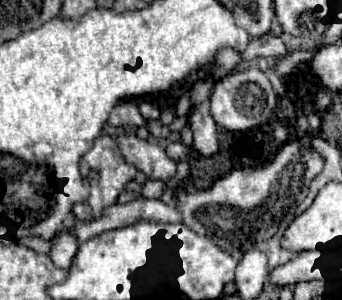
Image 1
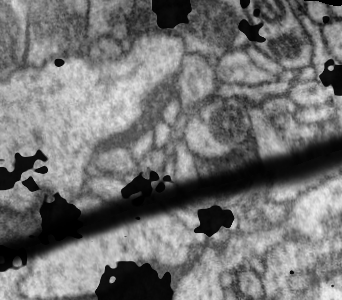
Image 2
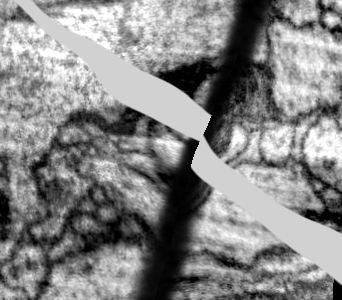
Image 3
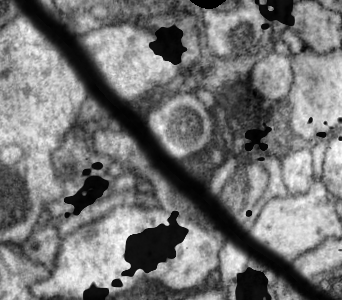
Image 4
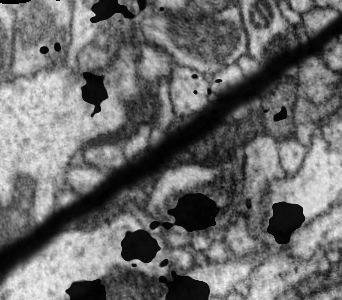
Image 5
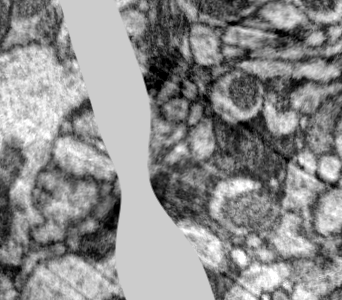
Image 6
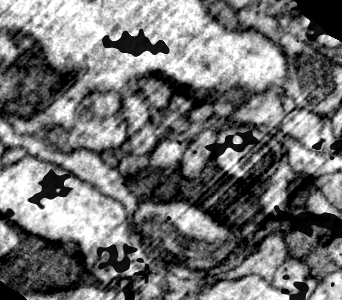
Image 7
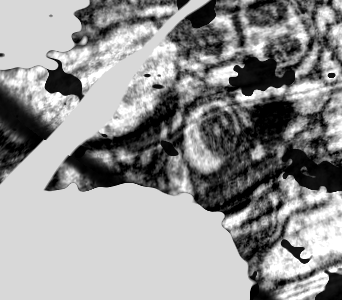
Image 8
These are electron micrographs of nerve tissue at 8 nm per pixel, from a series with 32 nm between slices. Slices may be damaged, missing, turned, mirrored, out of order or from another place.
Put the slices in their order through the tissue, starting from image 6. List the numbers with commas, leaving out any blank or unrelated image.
6, 5, 2, 7, 8, 1, 4, 3

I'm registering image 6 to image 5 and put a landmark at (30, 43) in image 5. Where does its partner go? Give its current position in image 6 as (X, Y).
(27, 14)

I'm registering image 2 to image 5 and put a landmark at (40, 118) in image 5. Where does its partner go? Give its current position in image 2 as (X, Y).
(50, 110)

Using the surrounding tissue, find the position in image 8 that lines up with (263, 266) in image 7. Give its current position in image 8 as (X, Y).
(289, 205)

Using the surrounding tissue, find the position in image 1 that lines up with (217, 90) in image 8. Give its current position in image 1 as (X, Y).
(256, 62)

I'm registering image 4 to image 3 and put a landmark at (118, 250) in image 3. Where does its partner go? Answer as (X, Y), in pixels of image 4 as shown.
(123, 210)

